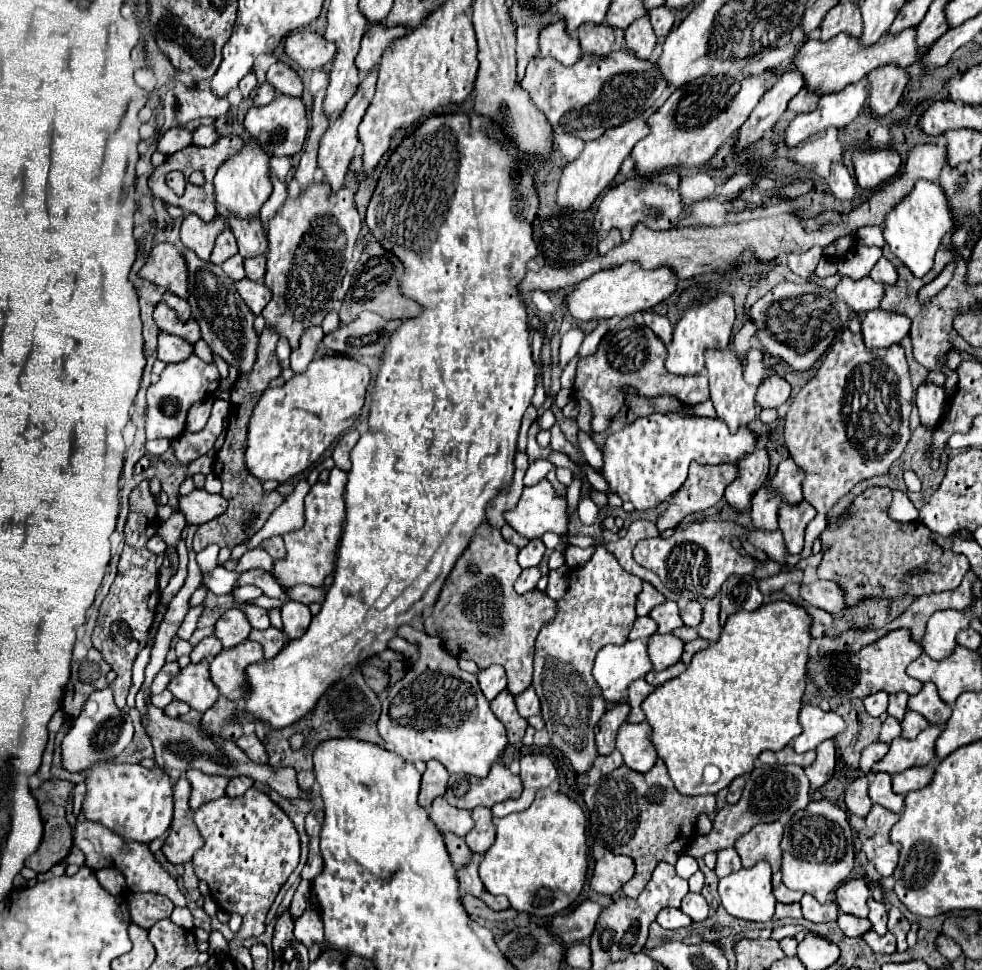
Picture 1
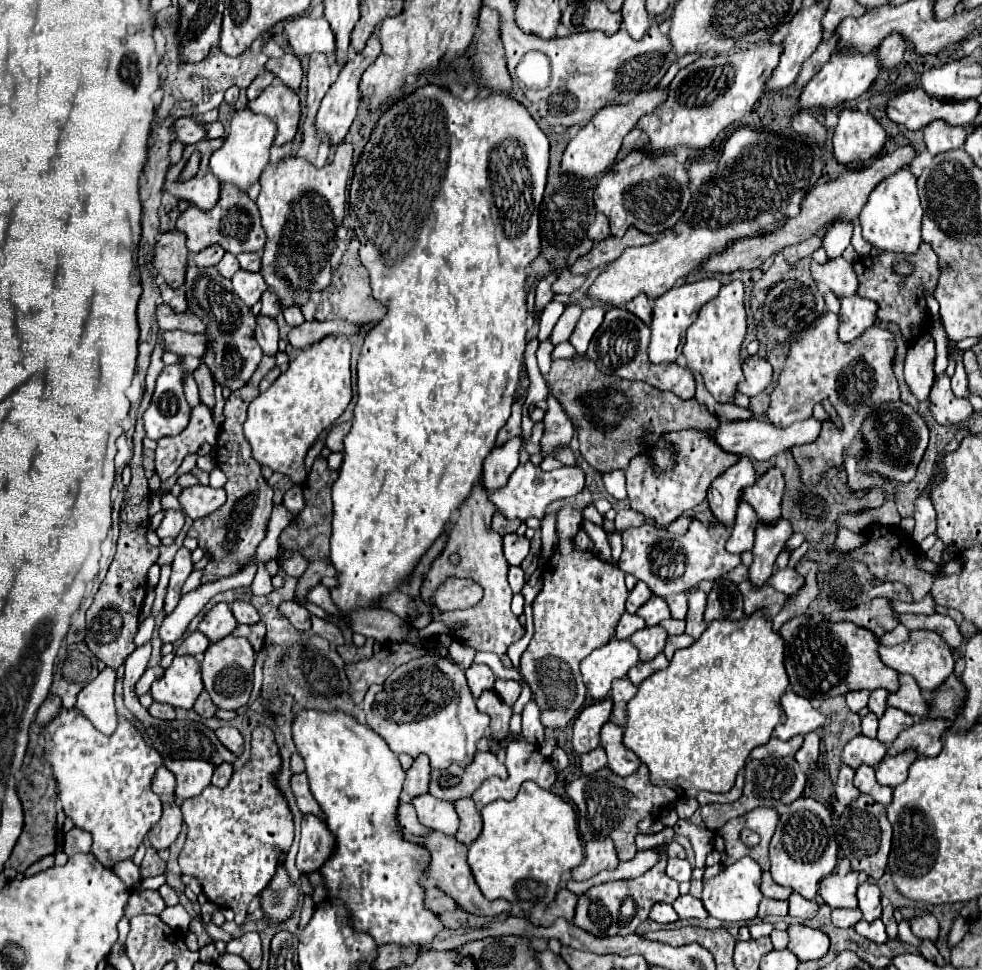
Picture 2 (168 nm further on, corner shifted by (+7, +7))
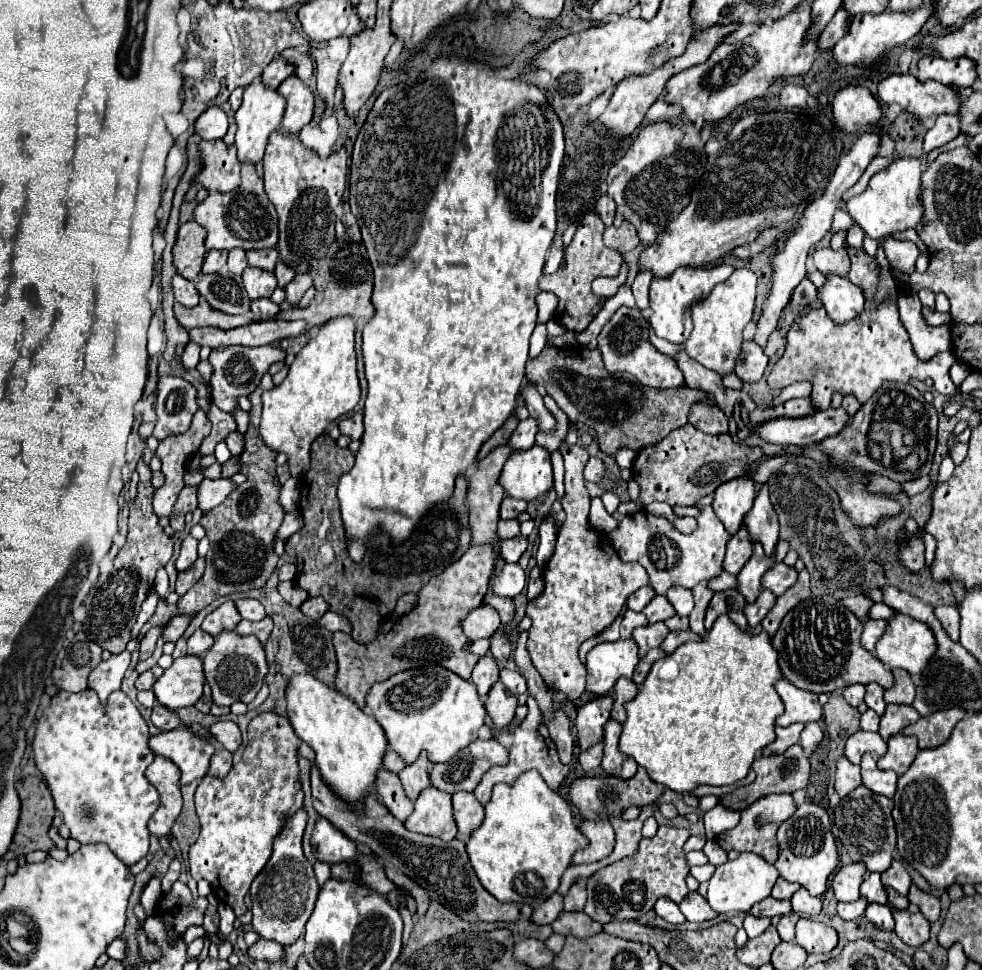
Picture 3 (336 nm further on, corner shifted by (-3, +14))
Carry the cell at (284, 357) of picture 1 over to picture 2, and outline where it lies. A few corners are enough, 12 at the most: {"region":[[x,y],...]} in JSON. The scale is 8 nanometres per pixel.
{"region":[[256,315],[254,337],[264,355],[278,351],[278,325],[266,315]]}

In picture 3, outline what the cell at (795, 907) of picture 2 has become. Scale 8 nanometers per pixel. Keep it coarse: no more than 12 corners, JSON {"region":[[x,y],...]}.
{"region":[[800,888],[792,896],[792,912],[816,916],[822,900]]}

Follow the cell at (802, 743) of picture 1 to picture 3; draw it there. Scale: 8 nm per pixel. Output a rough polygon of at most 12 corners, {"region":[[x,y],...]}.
{"region":[[786,678],[776,682],[784,702],[778,726],[818,722],[818,694],[800,690]]}

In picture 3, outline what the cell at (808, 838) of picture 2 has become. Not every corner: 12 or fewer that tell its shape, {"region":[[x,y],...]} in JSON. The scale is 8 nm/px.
{"region":[[804,802],[778,828],[774,866],[822,896],[838,866],[828,810]]}

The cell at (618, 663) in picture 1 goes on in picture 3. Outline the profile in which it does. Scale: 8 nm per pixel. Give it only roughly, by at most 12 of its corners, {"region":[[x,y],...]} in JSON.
{"region":[[632,638],[596,644],[586,656],[586,690],[608,694],[632,676]]}

